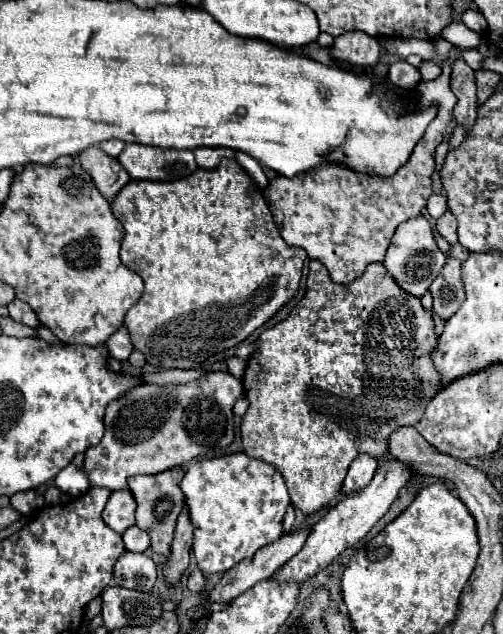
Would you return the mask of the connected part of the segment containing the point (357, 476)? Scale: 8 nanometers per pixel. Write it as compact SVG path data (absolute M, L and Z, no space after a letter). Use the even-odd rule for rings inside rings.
M360 453L360 457L356 457L356 461L348 469L348 475L344 481L344 493L350 495L352 491L366 487L372 481L376 469L378 469L376 457L368 457L368 453Z

